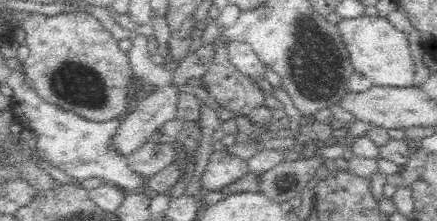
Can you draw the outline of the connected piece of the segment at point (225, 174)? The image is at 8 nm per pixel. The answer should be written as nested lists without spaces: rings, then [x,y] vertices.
[[[227,149],[214,150],[201,176],[201,187],[204,192],[221,191],[221,188],[237,182],[249,172],[247,160],[229,153]]]

